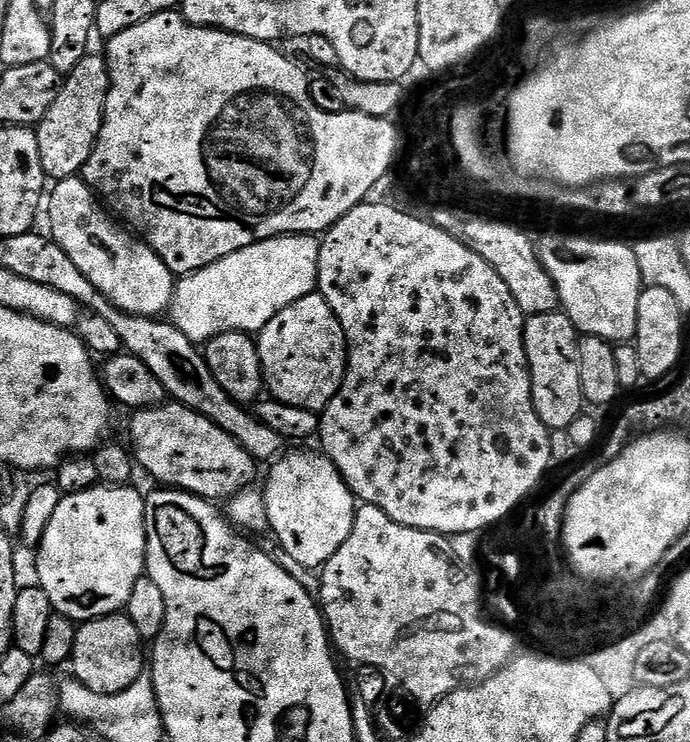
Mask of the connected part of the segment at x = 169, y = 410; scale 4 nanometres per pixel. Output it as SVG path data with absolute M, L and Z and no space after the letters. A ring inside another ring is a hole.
M165 402L156 408L133 411L131 416L132 425L128 428L129 434L132 435L130 451L135 463L139 467L141 464L157 480L157 485L189 492L201 496L203 500L227 502L255 481L252 479L256 476L257 461L253 460L246 450L242 450L242 446L238 446L238 442L234 442L230 434L214 426L214 422L210 422L202 414L175 402Z

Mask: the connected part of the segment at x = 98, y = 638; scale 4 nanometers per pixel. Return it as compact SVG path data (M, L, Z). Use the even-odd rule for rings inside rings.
M127 614L83 621L76 629L70 661L71 675L94 694L118 694L146 672L146 644Z

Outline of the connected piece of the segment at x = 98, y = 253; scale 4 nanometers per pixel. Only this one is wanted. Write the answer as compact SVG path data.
M75 175L55 181L47 193L46 208L47 204L51 239L62 246L66 254L70 254L70 262L74 262L74 266L90 278L90 282L114 307L132 316L153 318L163 317L171 309L176 289L174 273L139 235L133 234L109 215L84 179Z

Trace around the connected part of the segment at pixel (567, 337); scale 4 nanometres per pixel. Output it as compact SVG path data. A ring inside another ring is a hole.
M564 311L530 316L524 322L524 345L532 379L532 401L538 418L549 430L567 430L585 411L582 374L578 374L580 336Z

